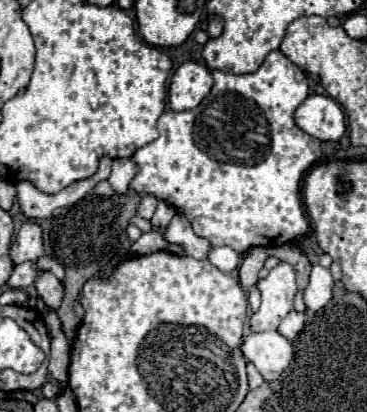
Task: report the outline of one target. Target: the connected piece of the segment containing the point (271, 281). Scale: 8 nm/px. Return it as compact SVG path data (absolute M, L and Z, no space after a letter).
M288 263L274 267L268 277L258 279L256 287L260 289L262 303L256 313L250 317L252 331L276 331L280 321L292 309L292 299L296 293L296 271Z

